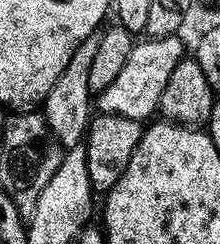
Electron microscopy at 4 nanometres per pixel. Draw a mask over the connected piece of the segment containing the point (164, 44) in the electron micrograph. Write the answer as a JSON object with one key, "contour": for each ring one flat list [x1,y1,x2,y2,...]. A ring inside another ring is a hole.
{"contour":[[179,35,144,38,133,43,130,58,126,58,126,66,122,66,118,78,106,86,94,100,95,107,106,114,122,114,122,118,134,118,141,122,157,115,162,90,166,90,166,82,170,82,170,74,178,62,185,59,184,44]]}

